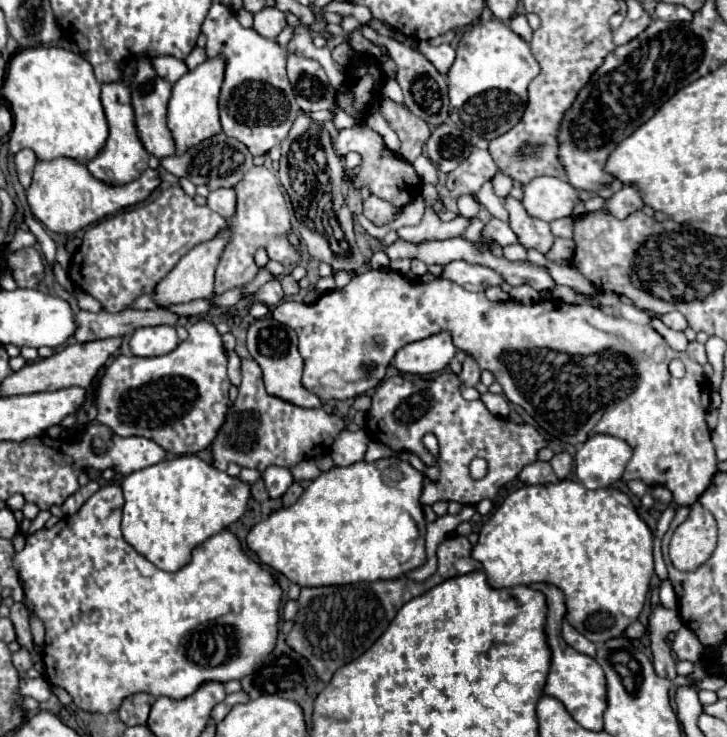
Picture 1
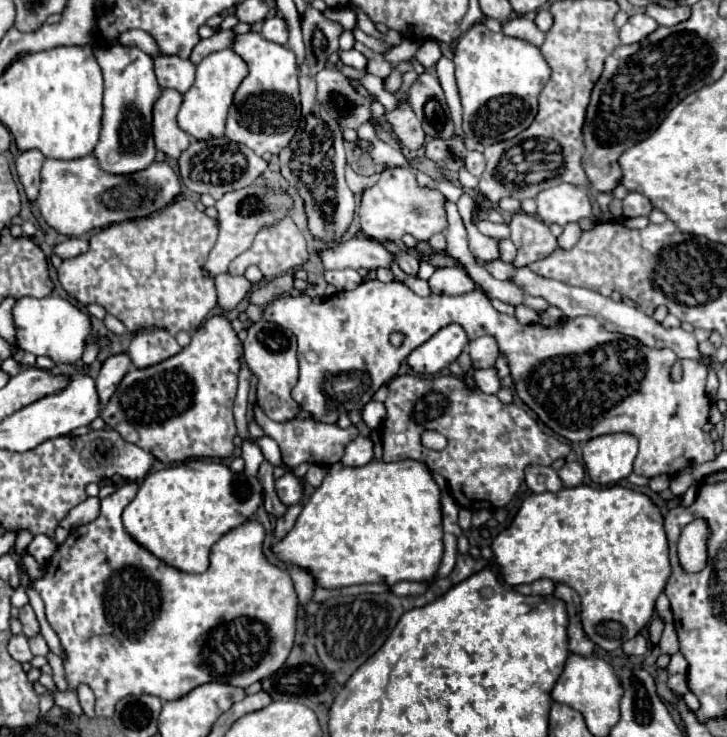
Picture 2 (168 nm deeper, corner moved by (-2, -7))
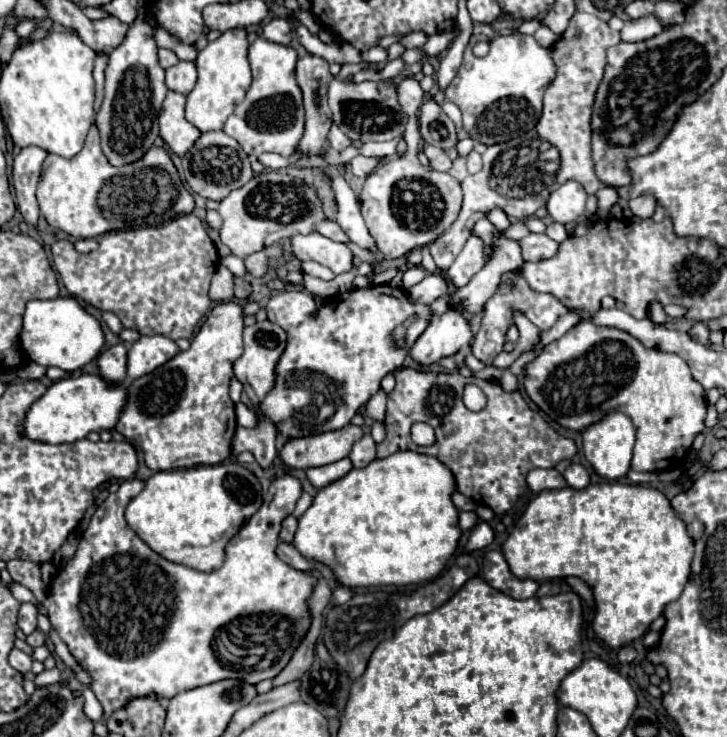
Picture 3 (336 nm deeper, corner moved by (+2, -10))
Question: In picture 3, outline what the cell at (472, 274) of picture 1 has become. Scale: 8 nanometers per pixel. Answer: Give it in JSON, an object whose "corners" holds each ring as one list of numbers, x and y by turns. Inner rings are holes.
{"corners":[[427,274,419,284,407,290,409,298,413,302,421,304,431,304,437,298,443,298,449,294,449,282,443,274]]}

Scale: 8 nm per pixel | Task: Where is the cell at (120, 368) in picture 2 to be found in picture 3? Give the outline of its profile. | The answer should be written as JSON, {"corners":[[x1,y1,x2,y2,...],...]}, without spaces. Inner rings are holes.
{"corners":[[125,344,111,346,97,358,99,376,109,384,121,384,127,378,127,348]]}

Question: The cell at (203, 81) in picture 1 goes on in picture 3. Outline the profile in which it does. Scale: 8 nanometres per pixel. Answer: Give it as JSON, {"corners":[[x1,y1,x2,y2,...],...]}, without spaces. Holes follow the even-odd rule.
{"corners":[[243,28,227,30,217,40,209,42,197,56,195,66,199,72,195,88,187,94,185,118,201,132,221,130,225,120,231,116,239,100,245,98,245,92,251,84,251,70,247,62,247,32]]}

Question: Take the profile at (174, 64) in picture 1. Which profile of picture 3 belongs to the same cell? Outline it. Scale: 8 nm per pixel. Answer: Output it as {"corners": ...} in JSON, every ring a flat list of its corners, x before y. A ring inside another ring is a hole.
{"corners":[[179,62,165,70,165,84,169,90,189,94,197,82,197,70,193,62]]}

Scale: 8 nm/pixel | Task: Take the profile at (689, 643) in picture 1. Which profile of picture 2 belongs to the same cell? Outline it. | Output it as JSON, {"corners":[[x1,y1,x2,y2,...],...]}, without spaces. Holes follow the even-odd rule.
{"corners":[[675,653,675,655,671,657,671,661,669,661,669,665,667,665,667,673,669,673,669,675,673,675,673,673,685,675,685,673,687,673,687,661,683,659,681,653]]}

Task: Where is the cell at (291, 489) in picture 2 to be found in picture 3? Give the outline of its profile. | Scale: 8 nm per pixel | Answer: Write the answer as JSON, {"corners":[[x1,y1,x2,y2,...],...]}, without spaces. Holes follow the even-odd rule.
{"corners":[[275,478,272,481,269,487,272,500,264,503,261,510,255,512,231,538,225,548,227,554,223,566,213,572,199,572,161,558,127,526,123,512,131,498,141,490,141,480,125,480,115,494,109,494,109,498,97,506,89,526,79,538,75,556,59,568,43,600,53,630,67,644,79,666,91,676,89,688,103,706,103,720,107,720,117,708,125,706,129,698,137,696,173,698,179,692,225,678,235,678,247,684,275,678,309,630,309,610,305,602,313,590,315,578,293,570,275,556,281,520,293,514,295,502,301,496,301,482,297,478],[83,584,85,606,89,604,89,624,85,622,87,612,81,608],[235,618,251,618,251,622,235,622]]}

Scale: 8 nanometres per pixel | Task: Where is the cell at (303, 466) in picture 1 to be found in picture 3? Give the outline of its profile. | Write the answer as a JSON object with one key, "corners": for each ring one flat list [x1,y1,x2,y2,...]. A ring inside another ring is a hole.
{"corners":[[343,458,343,460,339,460,339,462,327,464,327,466,309,468,305,474,307,474,309,482,311,482,315,488,323,488,323,486,327,486,327,484,339,480,341,476,345,476,351,468,353,468,351,460,349,460,349,458]]}

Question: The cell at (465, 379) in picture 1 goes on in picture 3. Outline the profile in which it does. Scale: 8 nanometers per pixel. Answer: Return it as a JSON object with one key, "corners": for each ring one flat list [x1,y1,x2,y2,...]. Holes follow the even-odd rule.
{"corners":[[517,278,515,286,509,288,505,284,501,284,497,288,497,292,487,300,485,304,485,316,483,316,483,322,481,322,481,330,477,332,477,336,473,338,473,344,471,344,471,352,475,358,479,358,483,364,493,364,495,356,503,350,503,344,505,344,505,332,507,332,507,326,511,324,511,310,521,310,525,316,529,316,529,320,539,328,539,330,547,330,551,328,559,316,567,314,567,308,551,294,541,294,541,292,533,292,527,282,523,278]]}

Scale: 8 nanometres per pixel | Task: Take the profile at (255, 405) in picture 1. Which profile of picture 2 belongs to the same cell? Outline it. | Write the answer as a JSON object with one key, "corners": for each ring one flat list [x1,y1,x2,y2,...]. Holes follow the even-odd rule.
{"corners":[[255,407,255,421,263,427,265,435,269,435,271,439,277,441,277,445,281,447,281,453,283,453,283,461,289,467,297,467,301,463,317,463,323,467,331,467,341,461,347,443,351,443,359,435,359,429,355,425,351,425,349,429,341,429,339,425,317,423,313,419,293,419,287,423,275,423,267,415,263,415,263,411,259,407]]}

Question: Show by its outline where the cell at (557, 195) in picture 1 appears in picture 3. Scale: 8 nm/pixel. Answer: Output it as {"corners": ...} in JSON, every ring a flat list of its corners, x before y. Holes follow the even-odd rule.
{"corners":[[565,182,547,200,549,218,561,224,573,222,579,214,583,214,585,200,587,200,587,194,583,186,579,186,577,182]]}

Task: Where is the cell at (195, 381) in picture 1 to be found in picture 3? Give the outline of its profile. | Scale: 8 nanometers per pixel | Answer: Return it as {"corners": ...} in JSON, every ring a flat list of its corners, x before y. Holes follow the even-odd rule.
{"corners":[[221,302,209,312,189,350,127,384,127,402,115,430,143,452,145,464,153,472,221,464,231,456,237,422,235,404,229,398,229,382,233,364,243,354,241,334,241,306,237,302]]}

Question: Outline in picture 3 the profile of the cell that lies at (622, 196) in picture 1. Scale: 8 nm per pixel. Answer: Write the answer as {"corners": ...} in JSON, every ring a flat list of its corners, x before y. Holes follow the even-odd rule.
{"corners":[[639,196,629,200,629,208,637,218,651,218,655,212,655,198,653,196]]}

